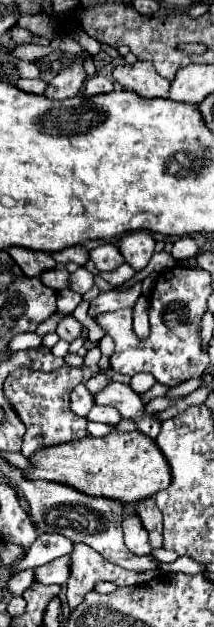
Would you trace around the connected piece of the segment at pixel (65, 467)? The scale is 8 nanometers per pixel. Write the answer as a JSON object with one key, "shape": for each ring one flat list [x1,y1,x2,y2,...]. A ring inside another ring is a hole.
{"shape":[[113,431,103,437,83,437,79,441,37,449,29,457,31,467,23,473,31,481,47,479,53,483,71,485,91,497,107,497,127,505,153,497,159,489,165,489,171,483,171,473,161,455,163,453,159,453,155,441,143,437,139,431]]}

